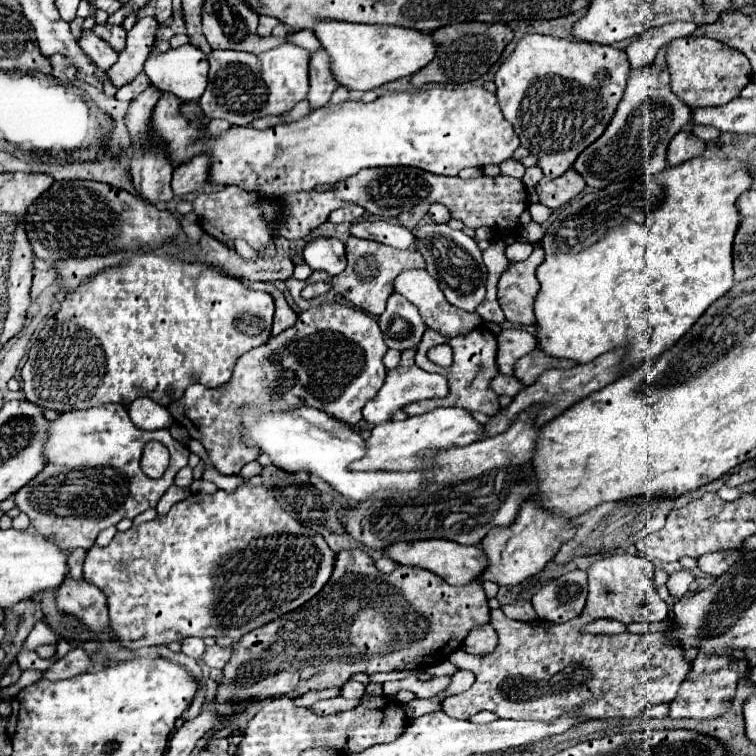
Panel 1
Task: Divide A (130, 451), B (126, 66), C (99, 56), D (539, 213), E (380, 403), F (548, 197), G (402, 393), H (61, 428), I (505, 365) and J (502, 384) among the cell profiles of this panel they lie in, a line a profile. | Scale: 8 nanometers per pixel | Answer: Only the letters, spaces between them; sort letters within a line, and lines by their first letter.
A H
B
C
D
E G
F
I
J

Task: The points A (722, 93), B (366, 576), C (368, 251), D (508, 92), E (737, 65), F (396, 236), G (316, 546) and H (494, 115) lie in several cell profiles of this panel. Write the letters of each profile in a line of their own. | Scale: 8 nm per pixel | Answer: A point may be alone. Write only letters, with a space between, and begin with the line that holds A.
A E
B
C
D
F
G
H

